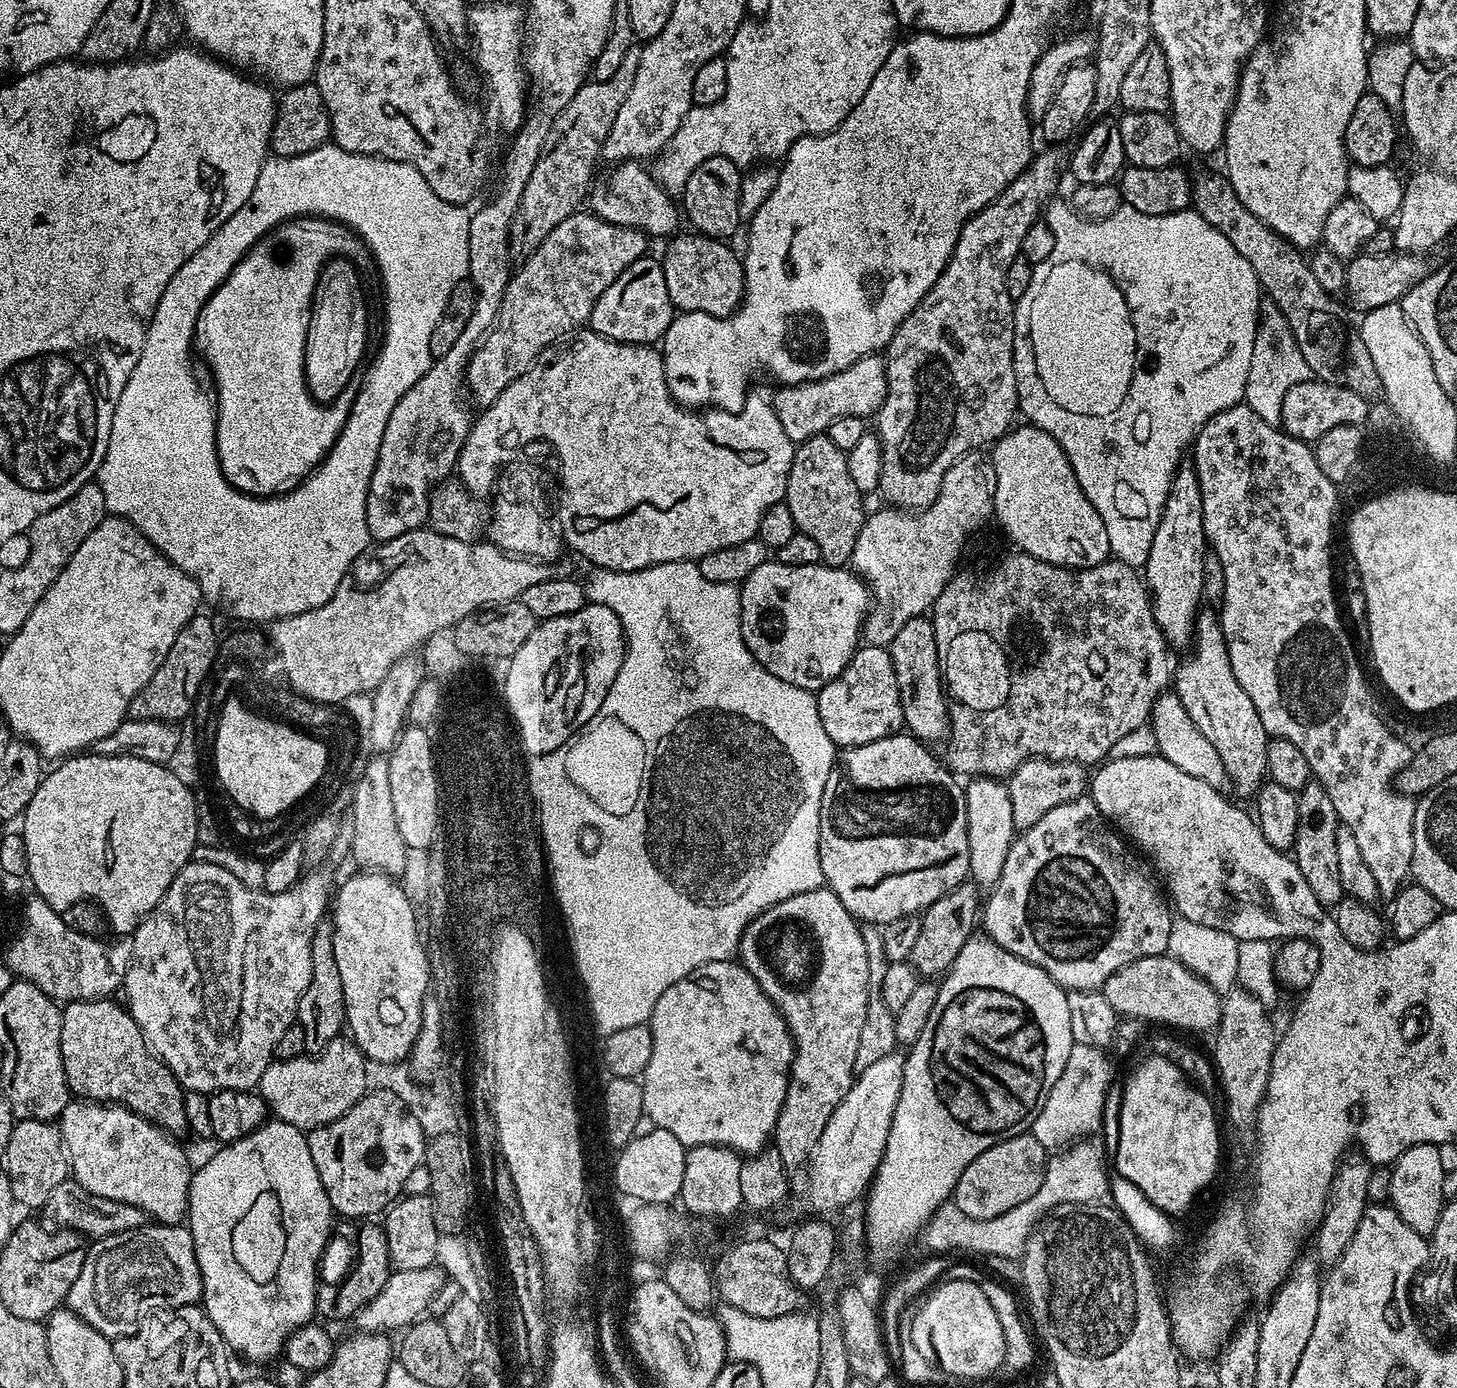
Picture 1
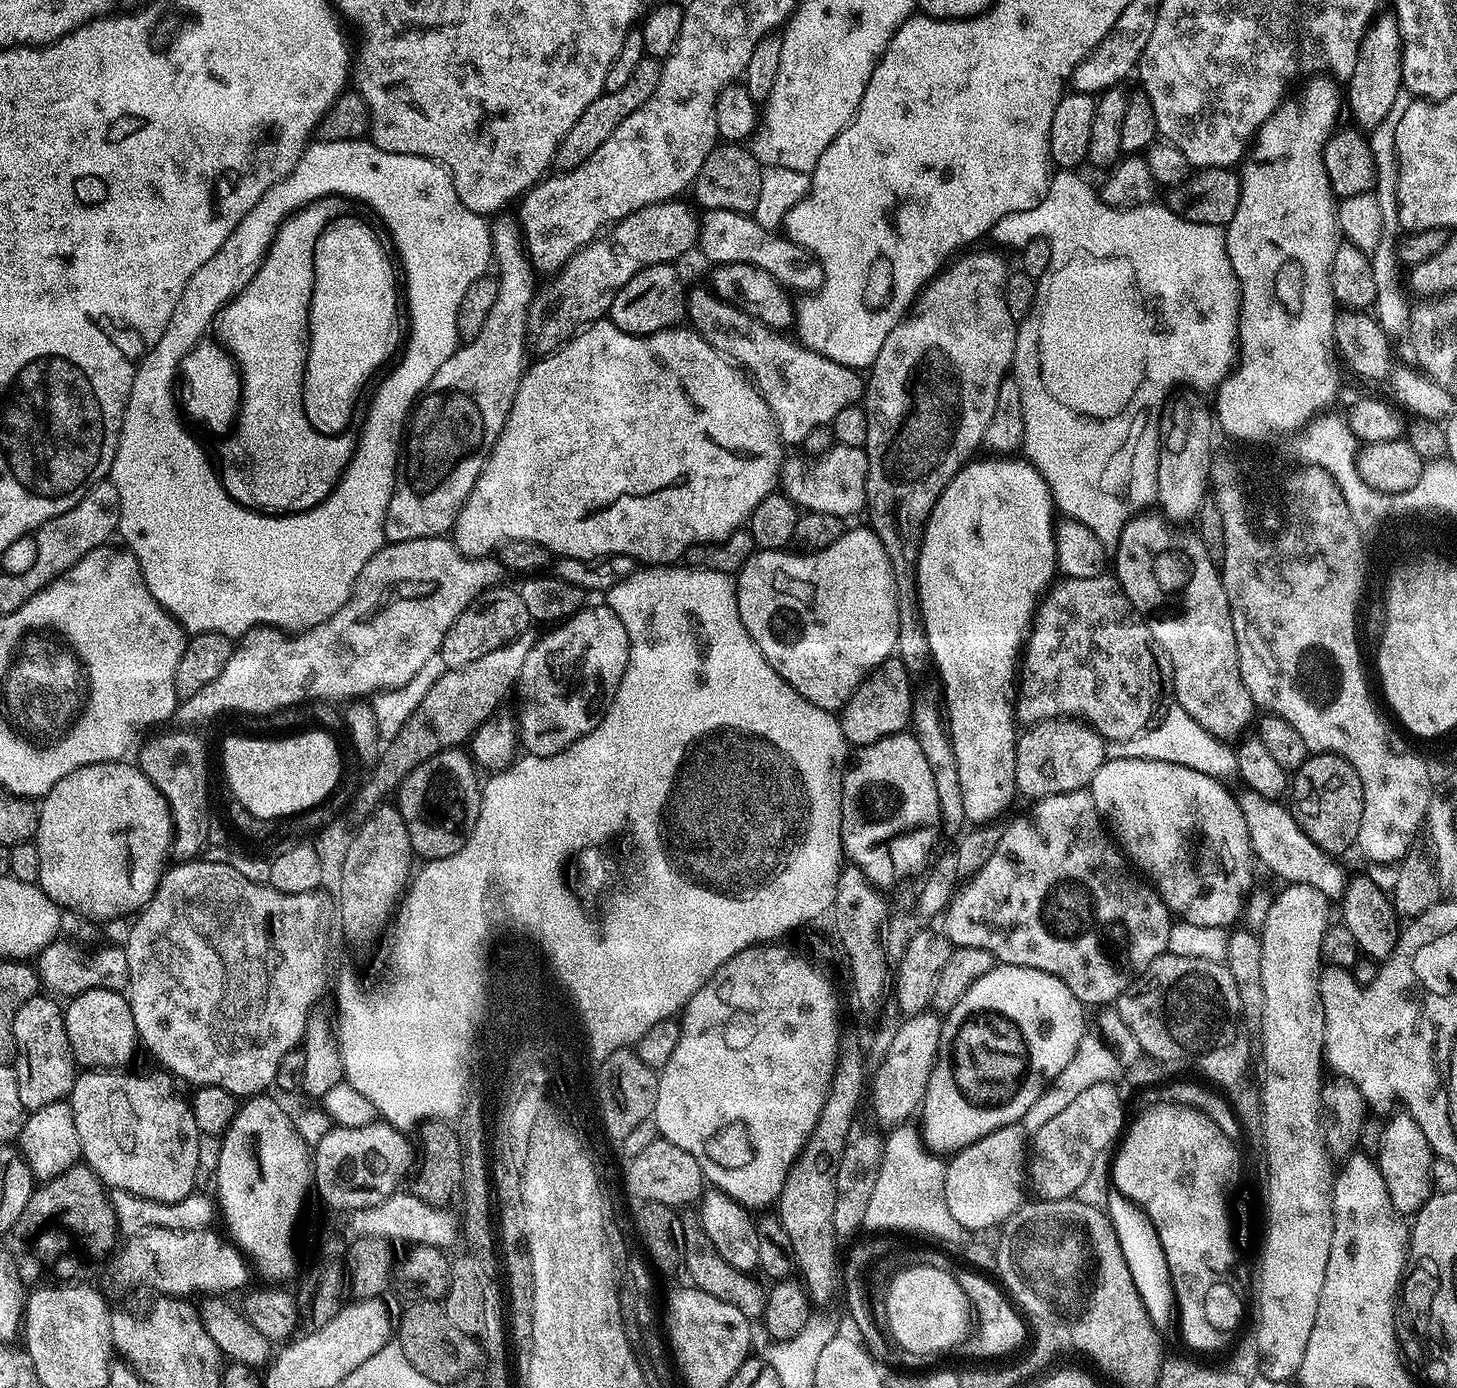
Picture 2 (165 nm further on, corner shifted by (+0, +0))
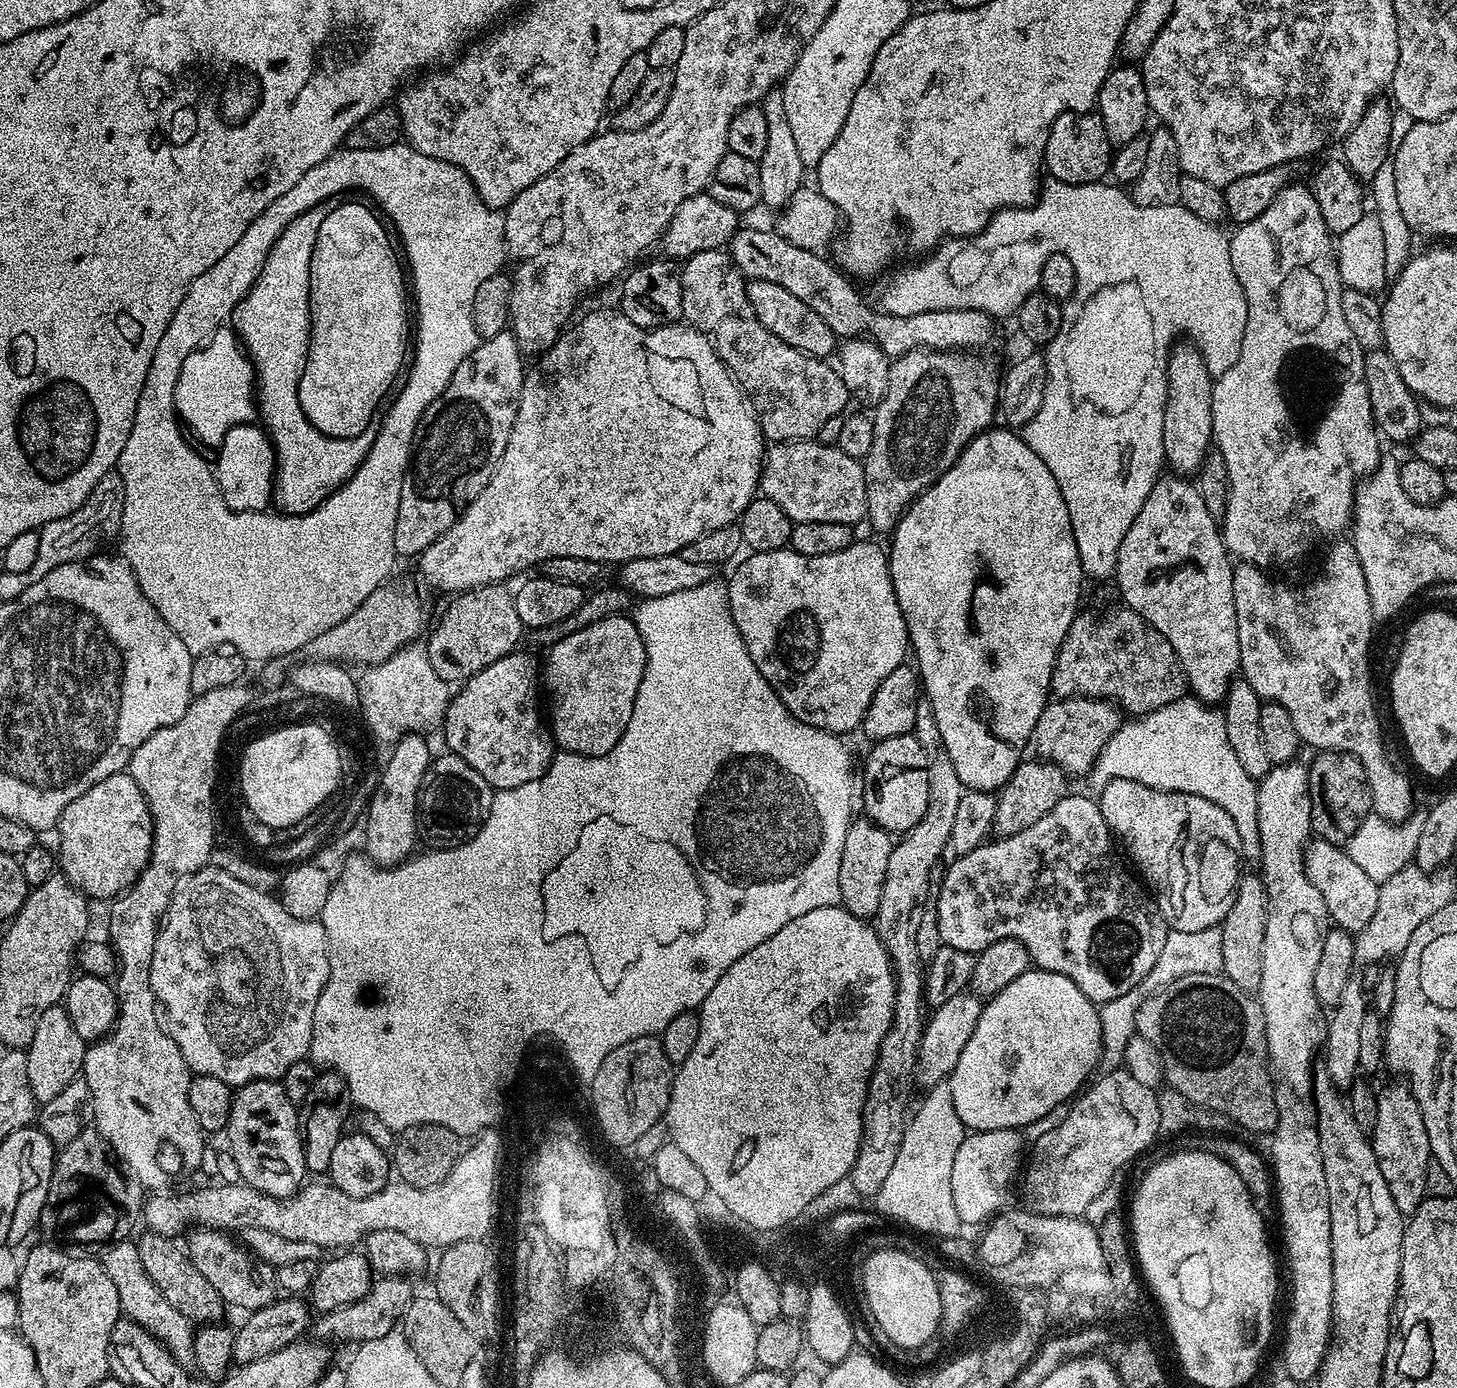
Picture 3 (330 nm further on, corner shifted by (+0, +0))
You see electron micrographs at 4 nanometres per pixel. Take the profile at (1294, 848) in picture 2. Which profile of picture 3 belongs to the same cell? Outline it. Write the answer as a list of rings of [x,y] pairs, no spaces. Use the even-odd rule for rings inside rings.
[[[1319,838],[1313,839],[1303,849],[1302,857],[1306,878],[1310,880],[1314,890],[1322,894],[1326,902],[1329,921],[1349,934],[1363,930],[1370,922],[1370,918],[1374,918],[1380,884],[1370,878],[1339,844],[1332,844]]]

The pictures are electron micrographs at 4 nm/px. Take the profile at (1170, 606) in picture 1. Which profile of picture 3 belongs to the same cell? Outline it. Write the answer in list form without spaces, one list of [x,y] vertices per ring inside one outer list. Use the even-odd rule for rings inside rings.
[[[1191,342],[1177,343],[1168,353],[1168,389],[1164,403],[1164,458],[1176,474],[1192,474],[1199,469],[1213,447],[1212,386],[1214,378],[1208,373],[1202,354]]]

